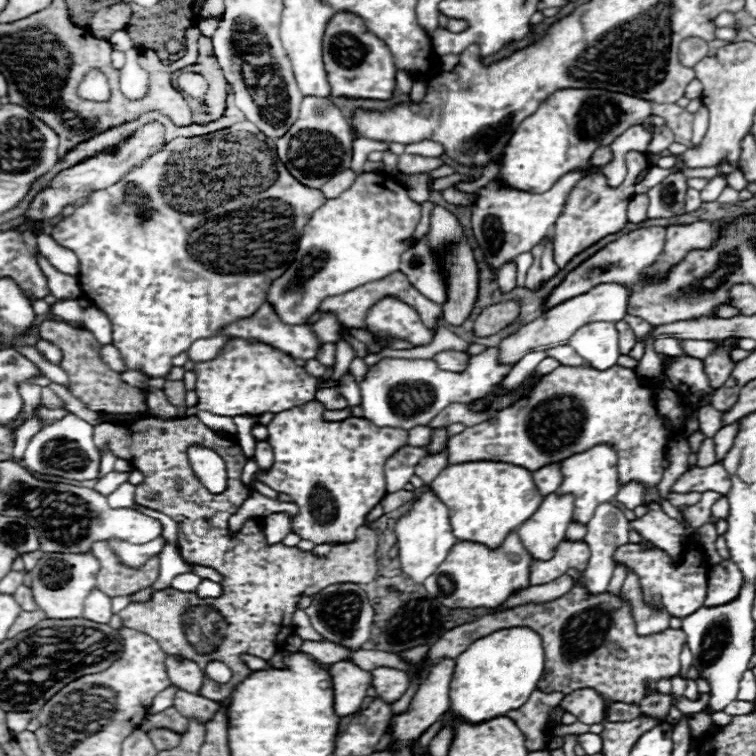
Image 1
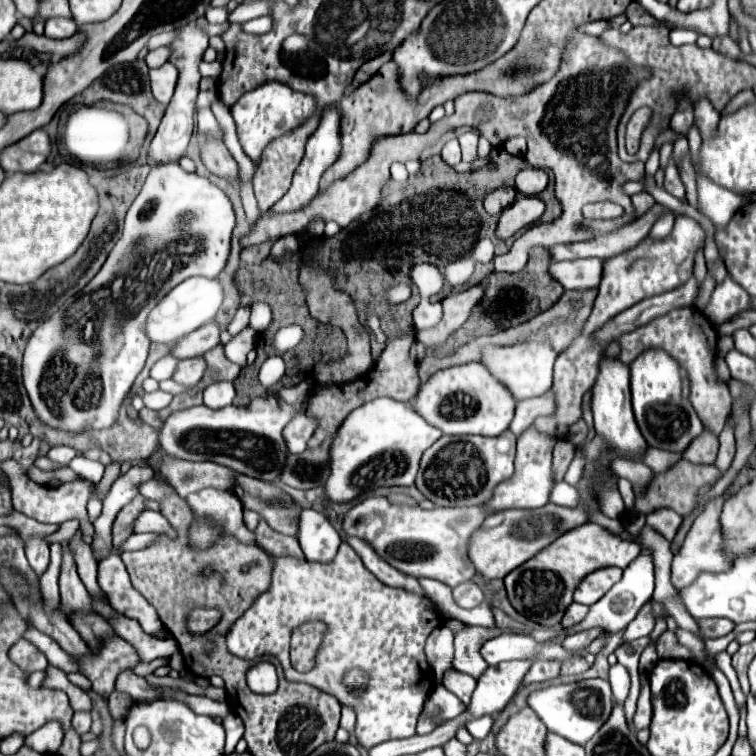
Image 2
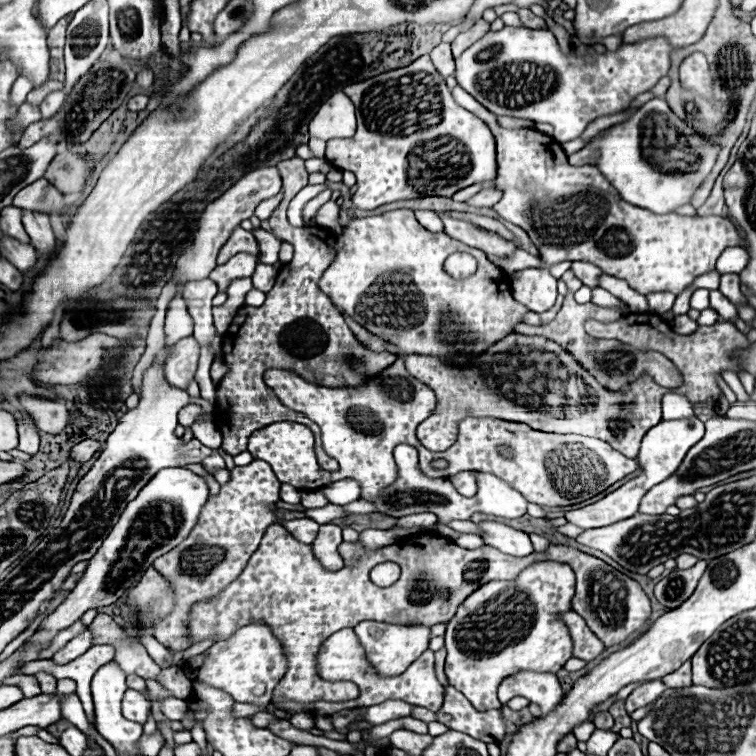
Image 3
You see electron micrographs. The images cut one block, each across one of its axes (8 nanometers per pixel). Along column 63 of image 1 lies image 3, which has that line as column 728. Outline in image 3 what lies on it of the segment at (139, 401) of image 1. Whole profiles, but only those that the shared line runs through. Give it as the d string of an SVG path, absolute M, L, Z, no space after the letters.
M630 314L612 324L588 320L586 332L597 339L620 340L624 344L642 350L662 352L680 370L684 384L678 388L678 392L688 396L692 400L692 404L710 402L710 400L714 402L720 396L716 376L726 368L730 368L734 372L742 370L734 360L730 360L730 352L750 346L746 336L742 332L738 332L738 328L732 322L716 322L712 326L698 326L698 330L694 334L682 336L682 334L672 332L672 328L666 322L662 322L662 318L656 314Z

